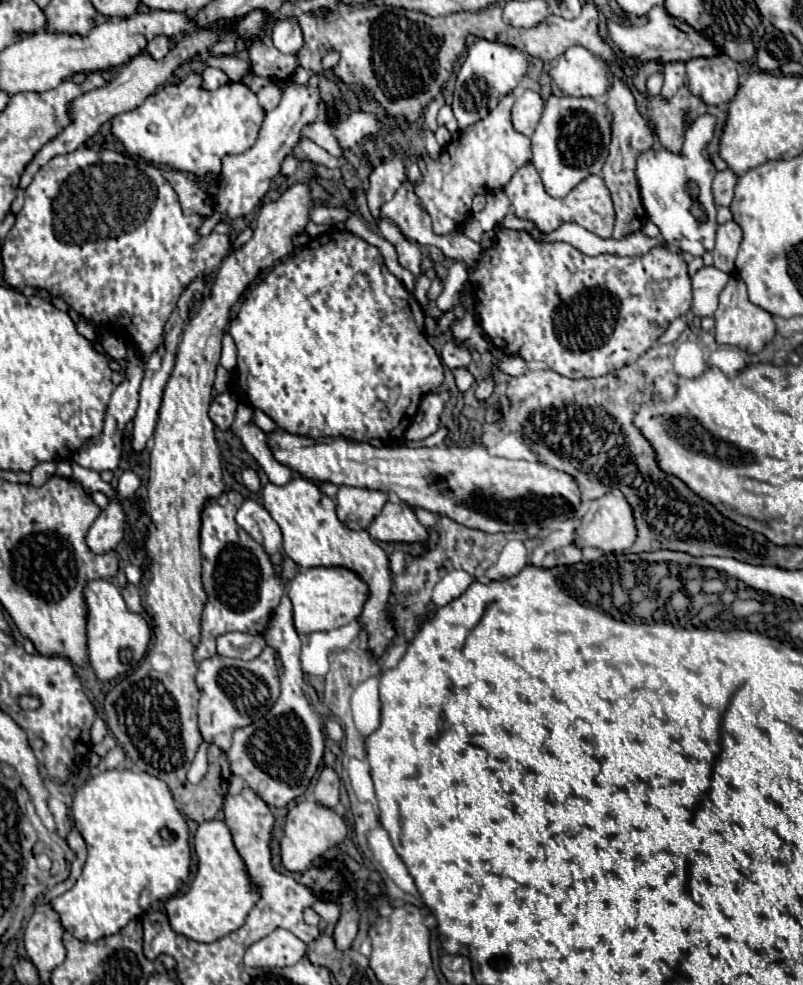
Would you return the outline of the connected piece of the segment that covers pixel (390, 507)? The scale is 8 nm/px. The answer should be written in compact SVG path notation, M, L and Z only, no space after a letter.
M386 503L380 515L368 527L370 535L378 541L416 543L428 539L428 529L416 519L414 511L404 503Z

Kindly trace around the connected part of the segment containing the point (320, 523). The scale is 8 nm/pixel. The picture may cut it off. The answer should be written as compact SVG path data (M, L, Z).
M294 477L290 483L278 487L266 483L262 487L262 505L280 525L284 535L284 553L300 567L348 567L358 573L370 589L368 601L360 615L366 631L370 633L368 645L374 655L380 655L394 637L394 627L386 619L388 597L392 595L392 573L388 555L368 535L368 531L354 531L336 517L336 501L320 491L320 487L304 477Z

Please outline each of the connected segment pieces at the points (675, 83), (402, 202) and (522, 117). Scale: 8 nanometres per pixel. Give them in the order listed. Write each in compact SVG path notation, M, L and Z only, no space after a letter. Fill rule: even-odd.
M666 63L664 65L664 87L660 91L662 99L670 99L684 85L684 63Z
M404 181L396 195L380 207L380 217L392 221L406 239L420 245L438 245L440 237L434 235L430 215L420 207L420 199L416 199L414 185L410 181Z
M526 89L520 97L516 97L516 103L512 109L514 129L530 137L536 129L536 123L540 121L542 109L544 109L544 101L542 101L540 93Z

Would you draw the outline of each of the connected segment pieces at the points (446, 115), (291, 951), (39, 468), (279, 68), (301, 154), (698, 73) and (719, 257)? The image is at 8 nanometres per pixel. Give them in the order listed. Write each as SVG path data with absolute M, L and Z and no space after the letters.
M442 105L440 107L440 111L438 111L438 125L444 125L452 135L458 133L458 123L456 123L456 117L454 117L450 105Z
M276 929L268 937L248 947L244 963L248 967L286 967L292 965L292 959L296 961L296 955L300 959L304 955L304 949L306 945L302 941L296 943L296 937L292 937L290 931Z
M44 461L44 463L38 463L32 471L30 471L30 475L32 475L32 485L34 487L40 487L40 485L44 485L52 475L56 473L56 463L54 461Z
M262 35L250 43L250 71L256 77L270 77L272 81L286 81L292 77L298 61L292 55L276 51L272 39Z
M304 139L292 153L294 153L298 159L308 159L308 161L312 161L312 163L322 163L322 165L326 165L326 167L330 167L330 169L342 167L342 165L348 163L346 157L328 155L328 151L324 151L322 147L318 147L318 145L316 145L314 141L310 141L310 139Z
M728 55L686 61L686 85L706 105L728 103L738 87L736 63Z
M728 221L718 227L716 231L716 247L714 247L714 267L726 273L734 273L734 261L736 253L742 241L742 229Z

